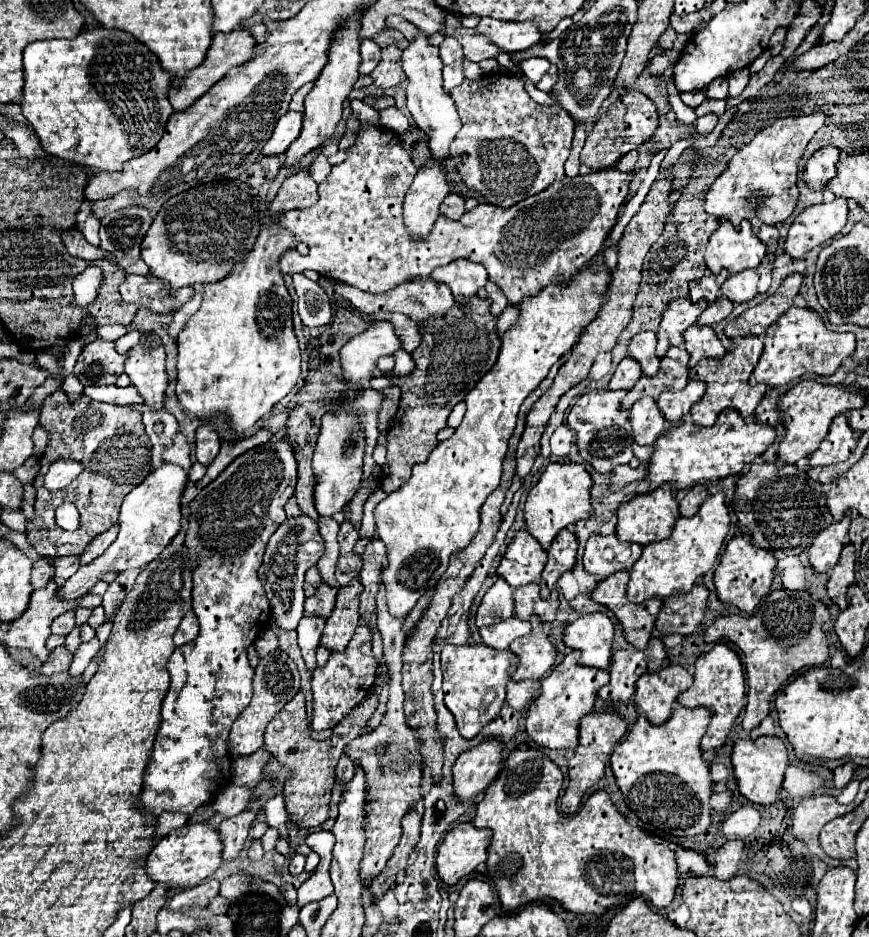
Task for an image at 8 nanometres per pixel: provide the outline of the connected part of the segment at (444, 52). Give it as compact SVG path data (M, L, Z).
M444 38L444 42L438 48L440 48L440 58L444 64L452 64L452 62L464 58L462 46L458 46L456 38Z

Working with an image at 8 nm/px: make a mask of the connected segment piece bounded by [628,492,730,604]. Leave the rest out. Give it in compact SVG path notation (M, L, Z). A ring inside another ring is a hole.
M718 492L714 496L708 496L692 518L684 516L678 518L670 538L662 542L652 542L646 548L642 548L642 556L638 558L638 562L634 562L630 570L628 598L640 604L652 596L666 598L690 592L696 580L716 564L728 528L730 528L730 516L724 502L724 494Z

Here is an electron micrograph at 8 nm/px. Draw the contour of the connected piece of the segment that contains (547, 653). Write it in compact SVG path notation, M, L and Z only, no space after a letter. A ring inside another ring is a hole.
M538 616L530 618L530 624L532 624L530 634L516 638L510 644L510 652L514 652L520 660L518 668L512 676L512 680L516 680L516 682L542 680L548 674L548 670L554 666L554 660L556 660L556 648L548 640Z

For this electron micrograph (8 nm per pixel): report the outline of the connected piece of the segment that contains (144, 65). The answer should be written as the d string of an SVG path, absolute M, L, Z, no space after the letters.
M92 28L92 30L86 30L82 34L78 34L76 38L72 40L40 40L40 42L34 42L30 44L26 50L24 50L24 98L22 98L22 114L24 118L28 120L28 124L34 128L34 132L38 134L40 138L40 146L48 152L48 154L54 154L58 158L64 158L64 160L70 160L70 162L76 162L80 166L88 166L92 170L108 170L108 172L116 172L116 170L122 170L122 164L136 158L136 156L142 156L146 154L148 150L152 150L162 134L164 134L164 126L170 118L170 114L174 112L172 110L172 104L168 100L168 88L170 88L170 74L160 66L160 60L156 58L156 54L144 46L142 42L138 42L132 34L128 32L122 32L122 30L108 30L108 28Z

